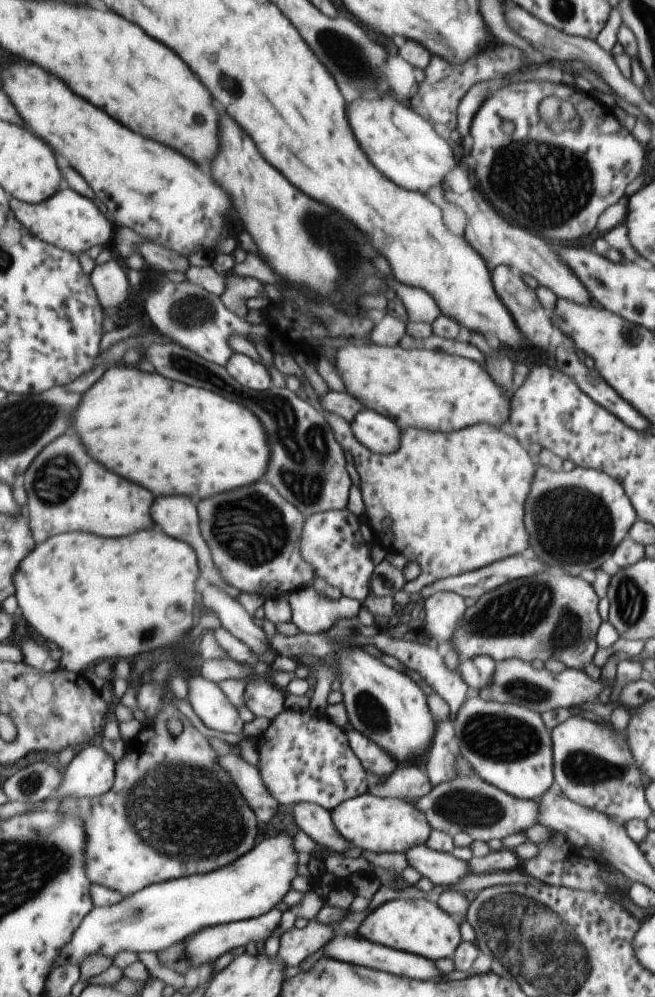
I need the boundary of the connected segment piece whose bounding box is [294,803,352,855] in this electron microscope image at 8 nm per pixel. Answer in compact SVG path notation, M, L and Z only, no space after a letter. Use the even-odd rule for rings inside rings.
M300 803L294 816L300 829L305 831L320 847L333 849L341 855L350 850L350 840L338 830L333 812L318 803Z

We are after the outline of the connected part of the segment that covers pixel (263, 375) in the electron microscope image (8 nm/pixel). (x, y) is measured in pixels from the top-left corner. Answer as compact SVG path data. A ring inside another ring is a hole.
M236 353L232 360L228 362L227 367L230 374L240 384L252 390L264 392L273 387L274 380L272 380L272 374L268 372L268 368L262 362L254 360L254 358L250 358L246 354Z

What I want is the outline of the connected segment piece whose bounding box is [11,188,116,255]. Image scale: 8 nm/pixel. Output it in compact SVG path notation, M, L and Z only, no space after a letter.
M61 190L52 199L40 204L29 203L18 200L13 197L11 200L14 212L18 218L30 229L30 232L36 232L42 240L59 246L60 248L80 255L82 252L92 250L94 246L105 246L112 242L116 228L112 222L106 218L106 214L98 208L98 204L76 190Z

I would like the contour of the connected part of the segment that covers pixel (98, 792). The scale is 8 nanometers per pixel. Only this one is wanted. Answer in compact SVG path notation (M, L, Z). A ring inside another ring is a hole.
M85 746L67 767L65 772L66 784L61 784L61 786L62 790L64 790L68 796L97 799L108 794L108 792L116 786L118 778L117 759L110 755L103 746Z

